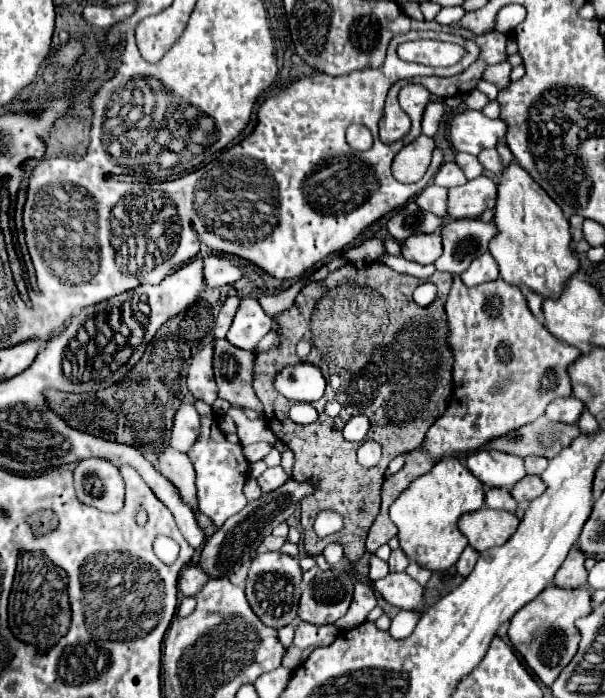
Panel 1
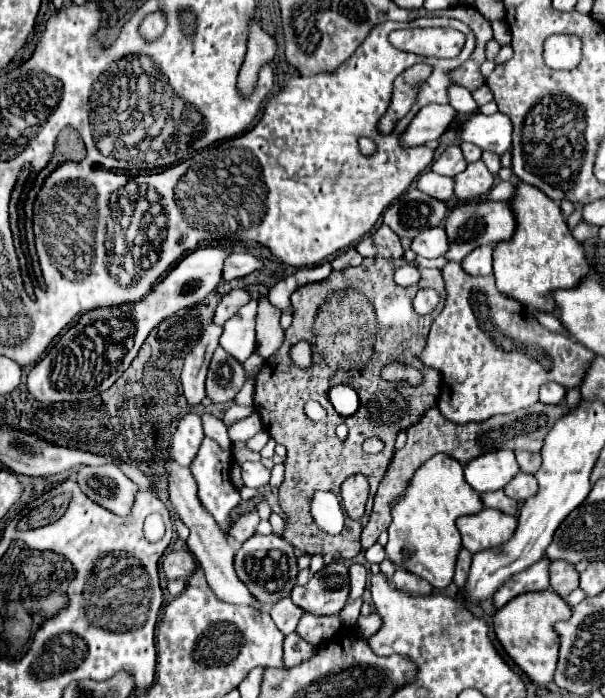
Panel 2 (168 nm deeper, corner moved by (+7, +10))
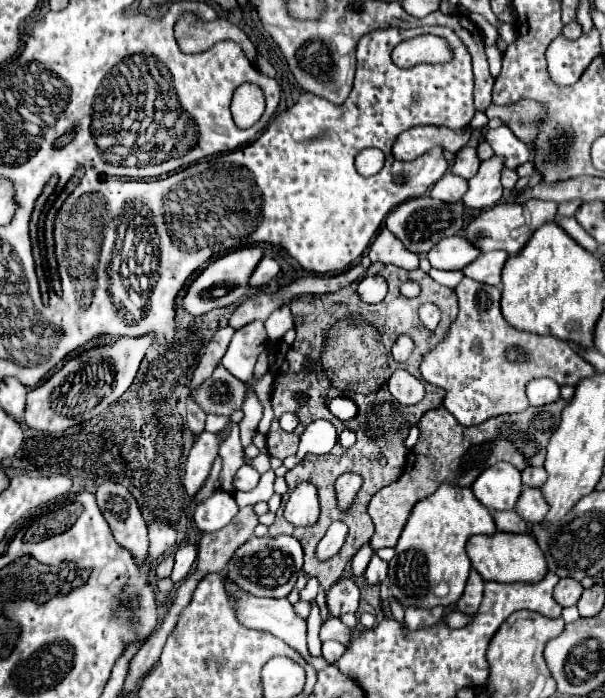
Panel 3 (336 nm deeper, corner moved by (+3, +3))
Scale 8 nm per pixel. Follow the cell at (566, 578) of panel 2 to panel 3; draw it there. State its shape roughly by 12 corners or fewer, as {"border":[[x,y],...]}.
{"border":[[560,579],[554,599],[560,607],[578,603],[584,587],[576,579]]}

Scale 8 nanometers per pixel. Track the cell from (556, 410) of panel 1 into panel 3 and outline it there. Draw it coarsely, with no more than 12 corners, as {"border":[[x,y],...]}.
{"border":[[542,377],[526,385],[530,405],[540,407],[560,397],[560,387]]}

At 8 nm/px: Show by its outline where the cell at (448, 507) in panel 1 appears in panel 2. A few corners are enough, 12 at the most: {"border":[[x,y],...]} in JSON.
{"border":[[434,454],[392,504],[388,558],[452,582],[456,518],[482,508],[462,464]]}

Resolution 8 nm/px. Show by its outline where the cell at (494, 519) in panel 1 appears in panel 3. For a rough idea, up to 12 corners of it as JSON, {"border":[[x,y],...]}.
{"border":[[496,531],[466,545],[484,581],[538,583],[536,539]]}

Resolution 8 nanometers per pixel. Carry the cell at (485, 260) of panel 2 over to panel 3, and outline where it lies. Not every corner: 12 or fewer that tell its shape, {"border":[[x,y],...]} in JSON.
{"border":[[484,253],[464,269],[480,283],[500,287],[500,273],[510,255]]}

